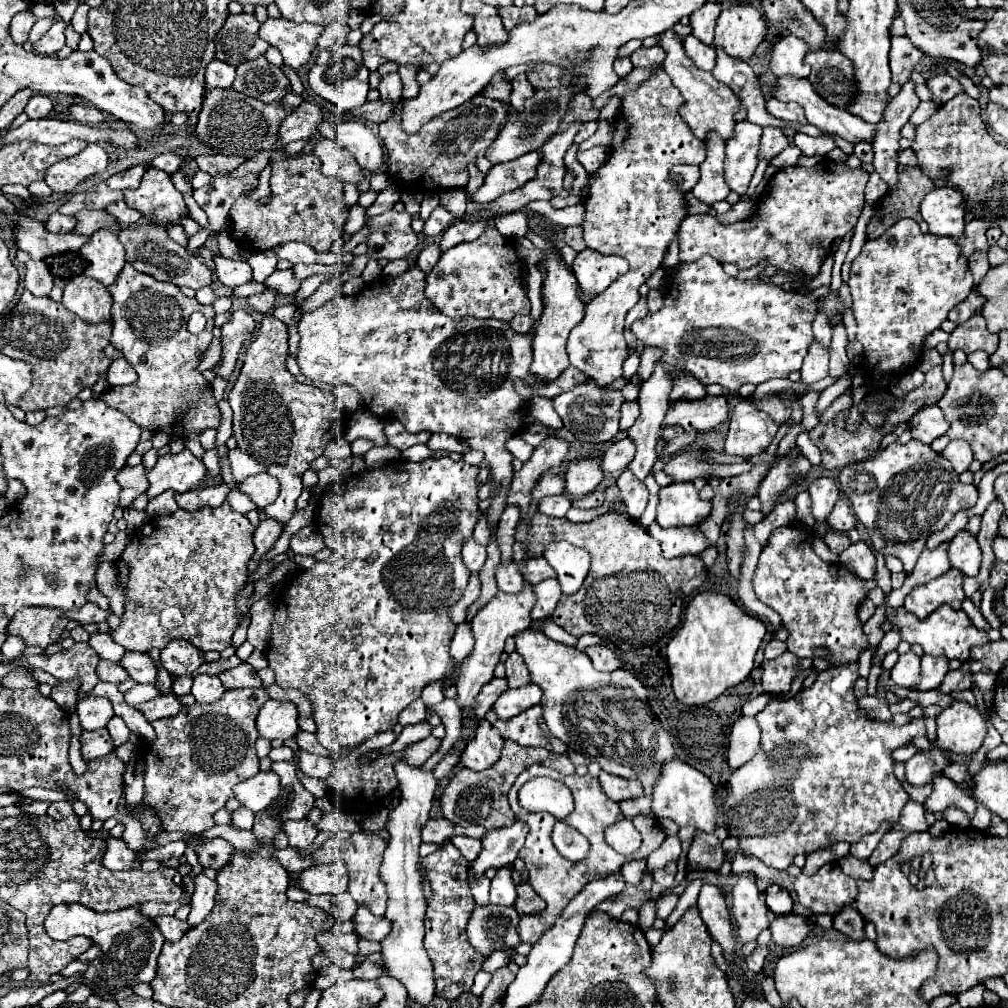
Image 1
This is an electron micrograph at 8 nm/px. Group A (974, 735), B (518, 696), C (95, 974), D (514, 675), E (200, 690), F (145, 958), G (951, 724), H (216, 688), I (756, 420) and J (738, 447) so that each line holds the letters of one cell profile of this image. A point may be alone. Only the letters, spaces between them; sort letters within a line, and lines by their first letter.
A G
B
C F
D
E H
I J

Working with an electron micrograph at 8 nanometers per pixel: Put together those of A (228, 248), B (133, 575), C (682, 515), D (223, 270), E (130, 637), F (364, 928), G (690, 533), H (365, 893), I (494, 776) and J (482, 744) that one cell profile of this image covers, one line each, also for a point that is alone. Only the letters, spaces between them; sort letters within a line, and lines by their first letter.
A
B E
C
D
F
G
H
I
J

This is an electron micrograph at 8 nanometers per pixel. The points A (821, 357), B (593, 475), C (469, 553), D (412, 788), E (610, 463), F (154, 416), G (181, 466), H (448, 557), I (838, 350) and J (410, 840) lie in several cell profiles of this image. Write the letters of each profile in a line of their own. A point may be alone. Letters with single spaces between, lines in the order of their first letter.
A
B
C
D J
E
F
G
H
I

